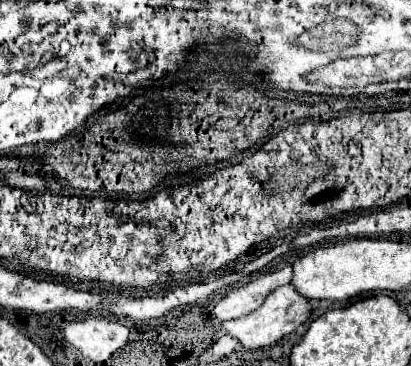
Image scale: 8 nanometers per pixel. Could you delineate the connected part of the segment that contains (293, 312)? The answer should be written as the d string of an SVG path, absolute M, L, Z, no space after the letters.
M289 284L289 286L277 288L273 294L269 294L269 298L263 302L263 306L257 308L253 314L247 314L245 318L237 318L233 322L223 322L223 328L231 336L235 336L247 350L255 350L255 348L271 346L277 340L281 340L283 336L295 332L303 322L309 320L311 312L313 312L311 300L305 298L303 294L297 294L295 286Z

